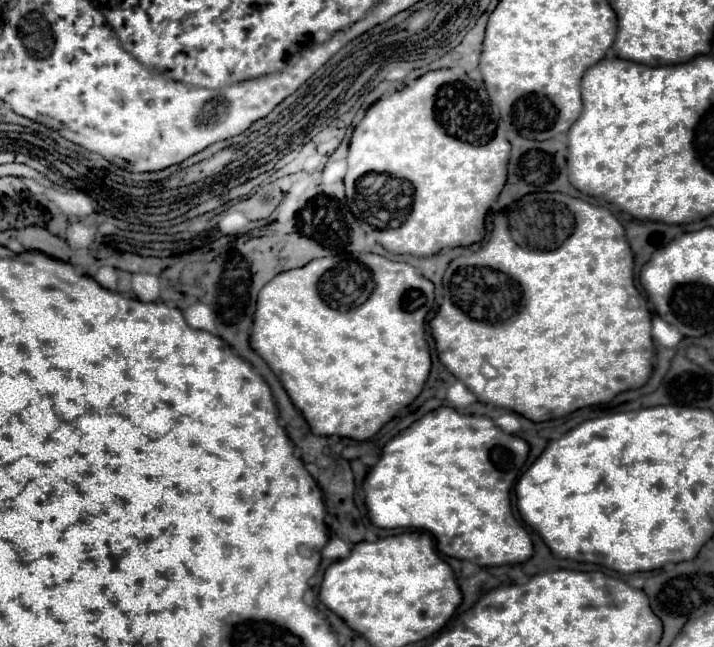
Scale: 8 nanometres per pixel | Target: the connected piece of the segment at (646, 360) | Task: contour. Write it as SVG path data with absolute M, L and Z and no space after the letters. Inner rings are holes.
M536 192L524 196L520 202L516 202L512 208L502 210L494 216L494 230L484 246L478 252L470 256L460 256L452 260L450 268L452 272L446 274L450 280L450 286L446 286L444 292L444 304L440 306L438 314L430 322L432 336L436 340L436 350L440 354L440 362L468 388L476 394L476 398L484 404L494 404L500 408L508 408L532 422L546 422L554 418L562 418L570 412L576 412L586 406L594 404L606 404L614 396L626 390L642 388L650 374L652 374L652 358L654 358L654 342L652 342L652 314L646 306L648 300L638 292L634 284L634 254L630 250L630 244L626 240L624 226L614 218L614 214L608 208L588 204L580 198L572 198L568 194L560 192ZM484 366L492 366L496 376L486 376Z

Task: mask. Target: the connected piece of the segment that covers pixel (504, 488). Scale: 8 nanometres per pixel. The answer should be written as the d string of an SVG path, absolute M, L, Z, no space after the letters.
M440 406L384 446L378 464L364 482L368 516L378 528L422 528L432 532L438 550L450 558L470 560L478 566L522 564L534 556L534 544L510 510L510 490L524 470L528 448L526 440L502 432L488 416L460 414L454 408Z

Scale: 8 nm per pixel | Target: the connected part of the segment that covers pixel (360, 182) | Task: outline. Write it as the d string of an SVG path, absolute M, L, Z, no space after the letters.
M456 70L428 72L402 92L380 98L356 126L344 178L348 206L362 222L364 232L372 234L392 254L434 256L444 248L472 246L482 242L486 214L506 184L510 148L484 82L476 82Z

